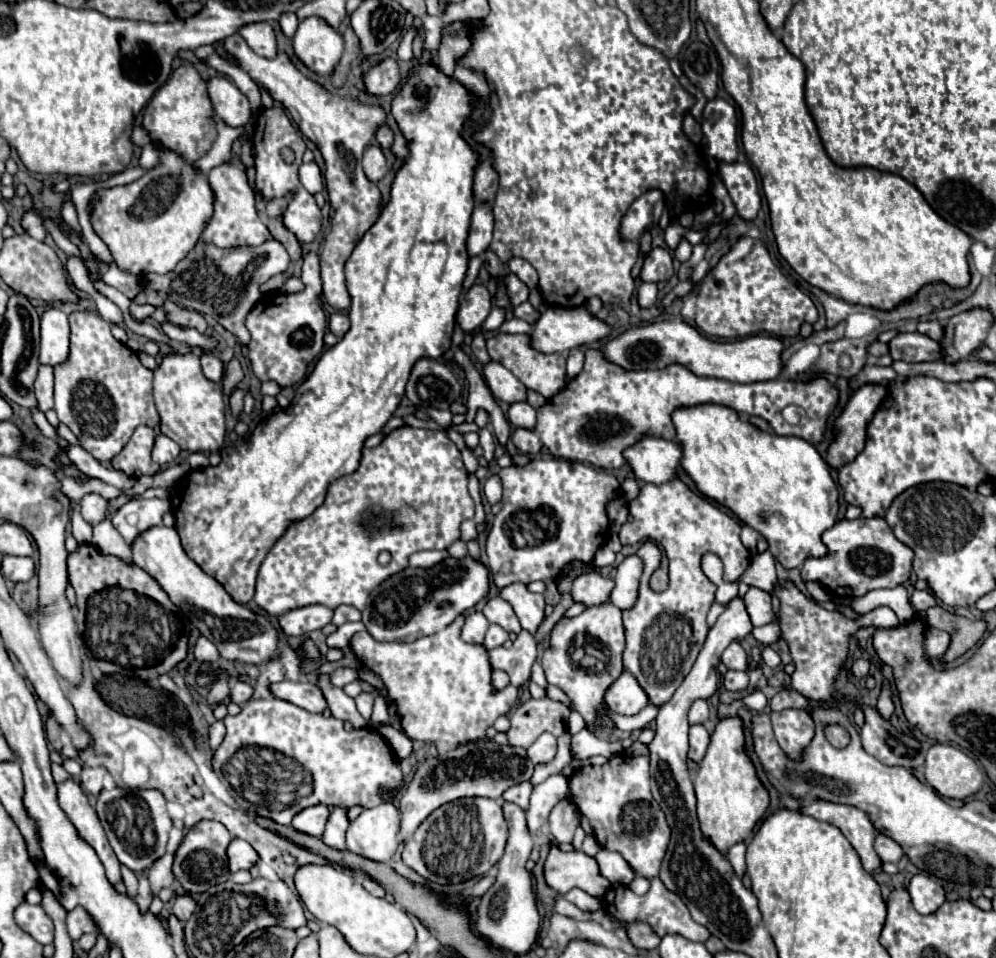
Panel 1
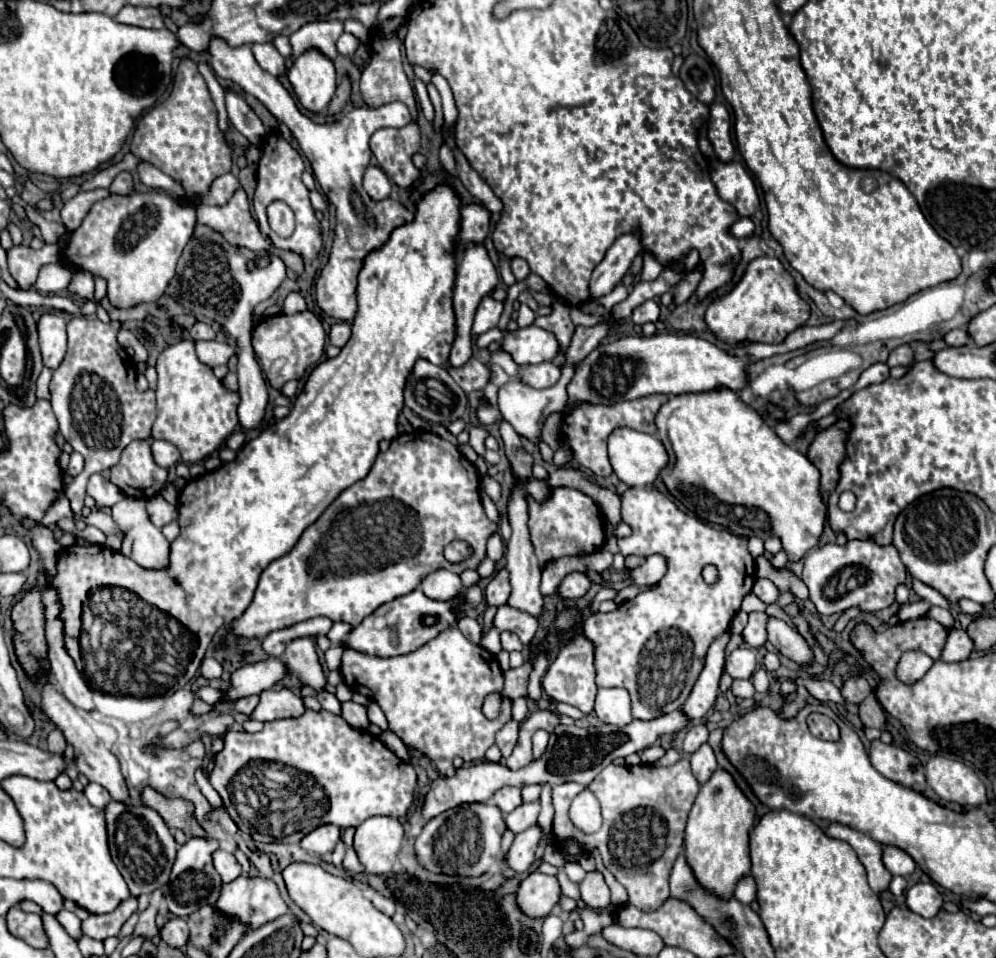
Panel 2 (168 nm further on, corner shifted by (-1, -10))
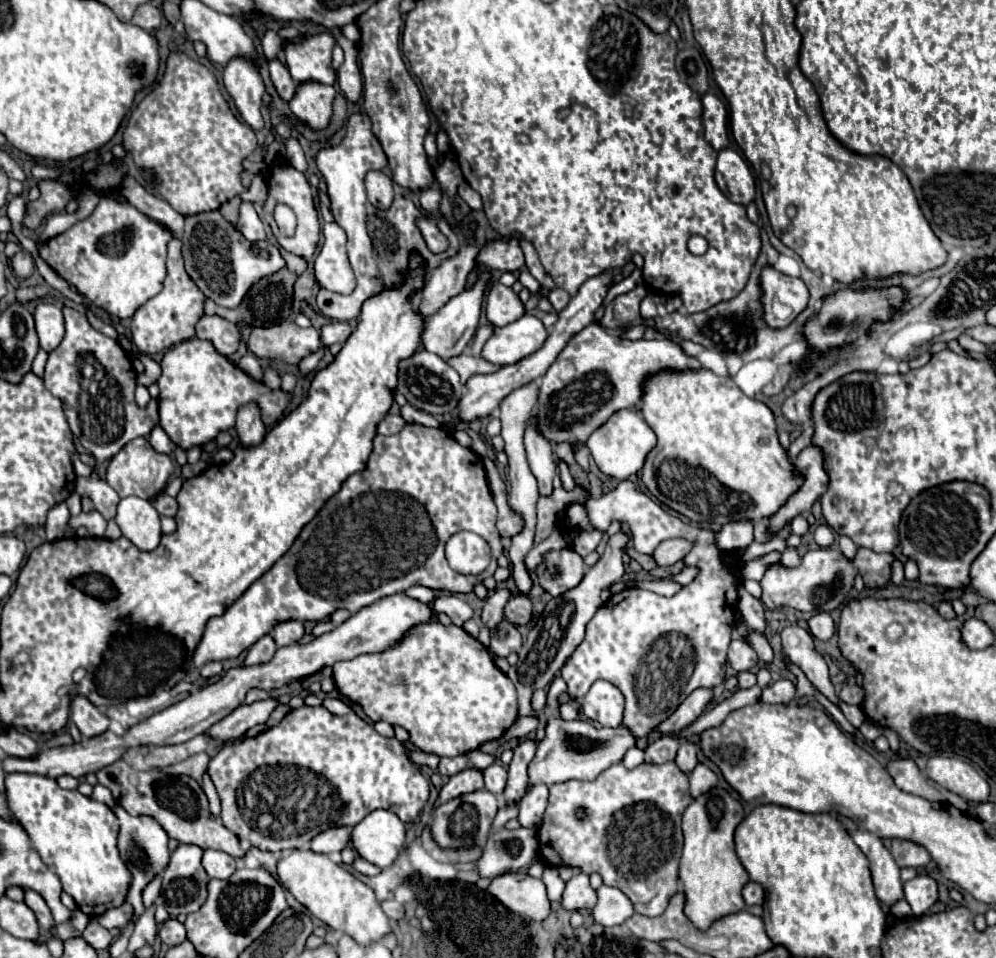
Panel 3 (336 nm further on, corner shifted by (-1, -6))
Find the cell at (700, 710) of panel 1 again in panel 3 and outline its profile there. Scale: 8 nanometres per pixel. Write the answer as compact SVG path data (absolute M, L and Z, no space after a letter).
M681 741L681 747L679 747L679 753L675 757L675 763L681 767L681 771L685 773L691 773L693 767L697 765L697 745L691 743L691 741Z

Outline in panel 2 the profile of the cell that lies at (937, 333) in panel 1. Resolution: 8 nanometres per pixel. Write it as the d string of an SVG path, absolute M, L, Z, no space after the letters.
M953 329L949 331L945 337L943 337L951 347L961 347L961 345L967 345L971 341L967 329Z

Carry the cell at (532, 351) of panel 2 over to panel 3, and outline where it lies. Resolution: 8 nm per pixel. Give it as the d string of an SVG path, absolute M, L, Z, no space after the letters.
M523 315L505 327L495 327L483 347L483 357L495 365L511 365L533 355L533 351L539 351L547 337L549 333L541 319L535 315Z

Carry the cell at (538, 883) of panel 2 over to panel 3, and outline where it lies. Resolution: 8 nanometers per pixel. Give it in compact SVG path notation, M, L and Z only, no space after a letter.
M527 873L499 875L491 881L487 891L521 917L543 921L549 915L545 883L541 879L533 879Z

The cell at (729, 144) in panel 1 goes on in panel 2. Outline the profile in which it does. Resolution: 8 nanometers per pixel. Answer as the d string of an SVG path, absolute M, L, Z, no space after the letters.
M711 103L711 119L709 119L709 141L721 161L731 161L735 147L731 141L731 119L729 111L721 103Z

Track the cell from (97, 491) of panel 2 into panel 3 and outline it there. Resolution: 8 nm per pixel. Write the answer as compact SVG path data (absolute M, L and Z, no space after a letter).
M95 469L87 477L77 477L75 493L79 493L81 497L91 499L93 505L95 505L95 511L99 511L105 519L113 519L115 517L119 495L107 481L103 481L97 475Z

